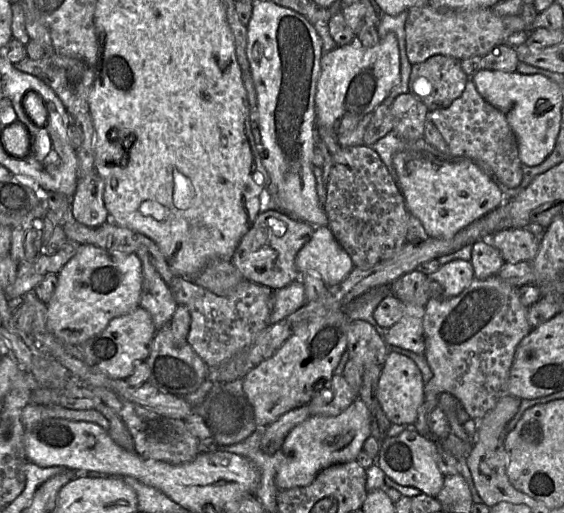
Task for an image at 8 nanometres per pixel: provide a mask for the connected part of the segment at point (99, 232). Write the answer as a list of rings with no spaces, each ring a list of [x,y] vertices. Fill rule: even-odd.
[[[73,219],[68,220],[60,227],[63,229],[68,240],[75,241],[79,244],[94,245],[121,255],[138,255],[142,262],[143,274],[140,307],[148,311],[157,331],[164,325],[170,323],[177,308],[170,284],[175,277],[181,276],[176,275],[171,270],[167,260],[153,240],[139,232],[120,227],[113,222],[106,222],[99,227],[88,227]]]

